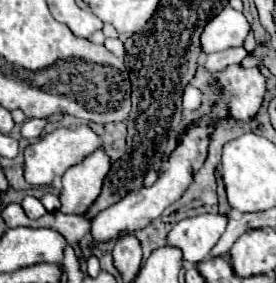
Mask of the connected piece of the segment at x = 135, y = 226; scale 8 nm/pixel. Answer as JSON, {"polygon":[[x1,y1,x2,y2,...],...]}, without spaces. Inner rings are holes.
{"polygon":[[198,126,198,128,192,128,190,132,182,134,182,140,180,140,178,148,166,160,162,160,162,164,160,164,160,178,156,180,154,186,130,192,120,202,116,202,114,206,102,210,94,218,94,222,92,222,92,236,94,236,94,240,96,242,108,242,110,238,116,238,118,234,136,232,136,230,144,228,148,222,152,222,154,218,158,218,174,200,178,200,184,194,184,190,190,186,194,172,206,160,210,132,212,132,212,128,200,128]]}

